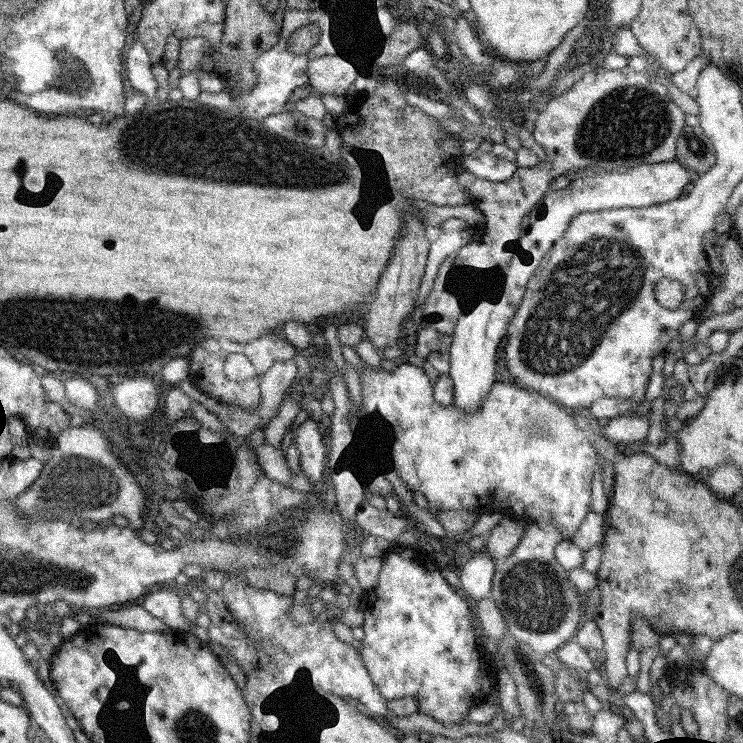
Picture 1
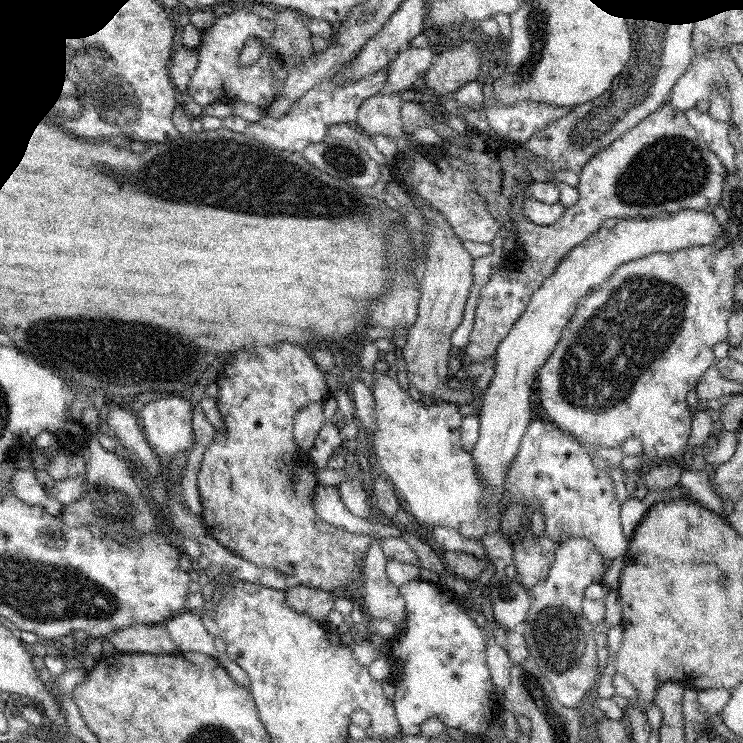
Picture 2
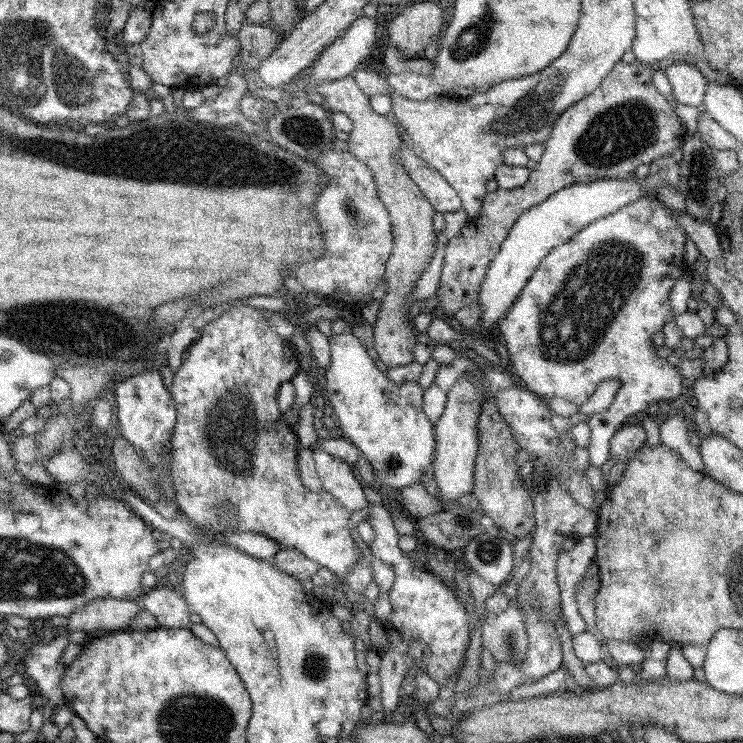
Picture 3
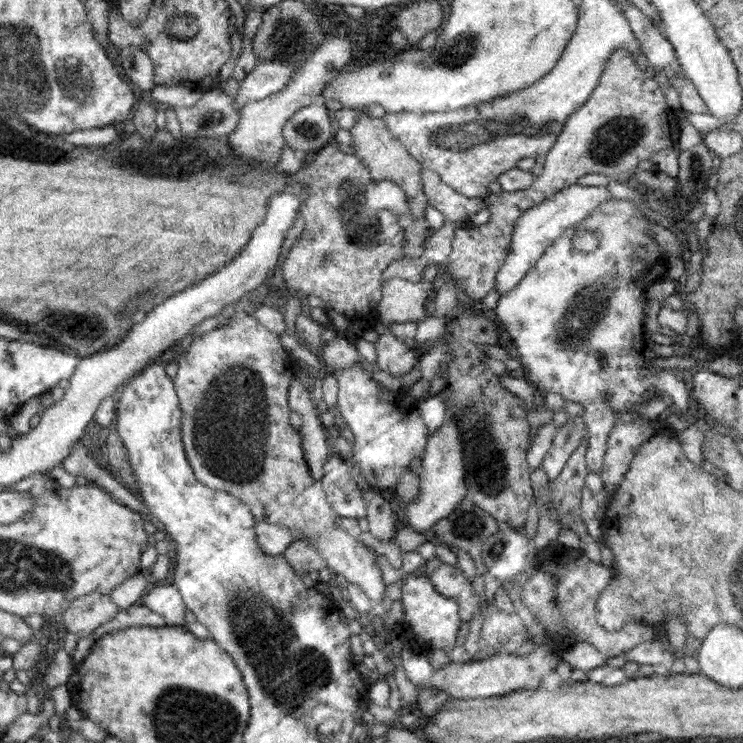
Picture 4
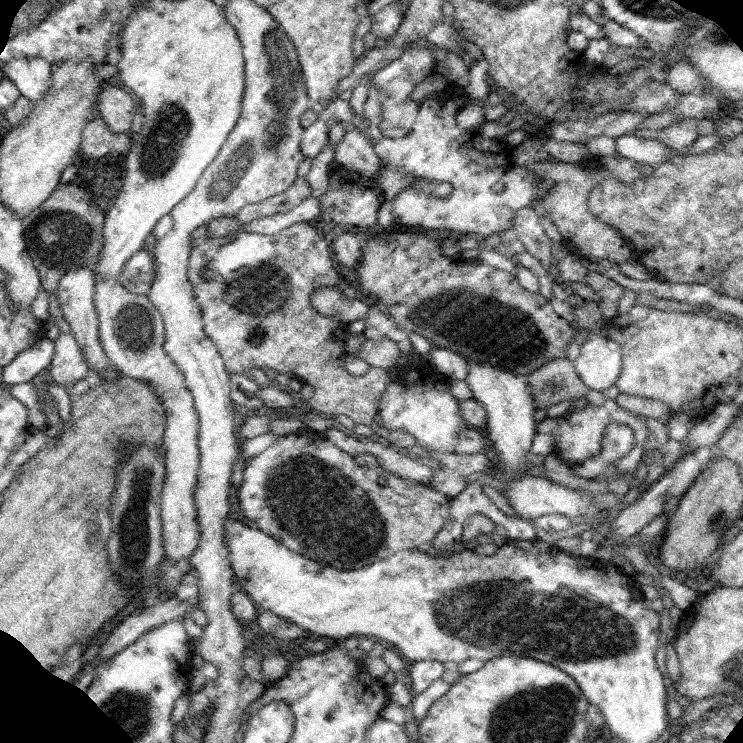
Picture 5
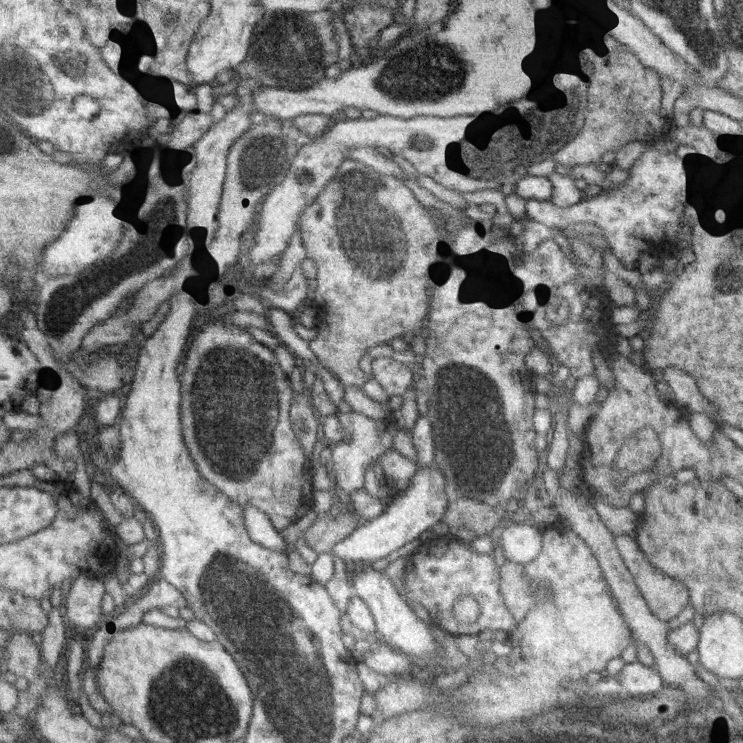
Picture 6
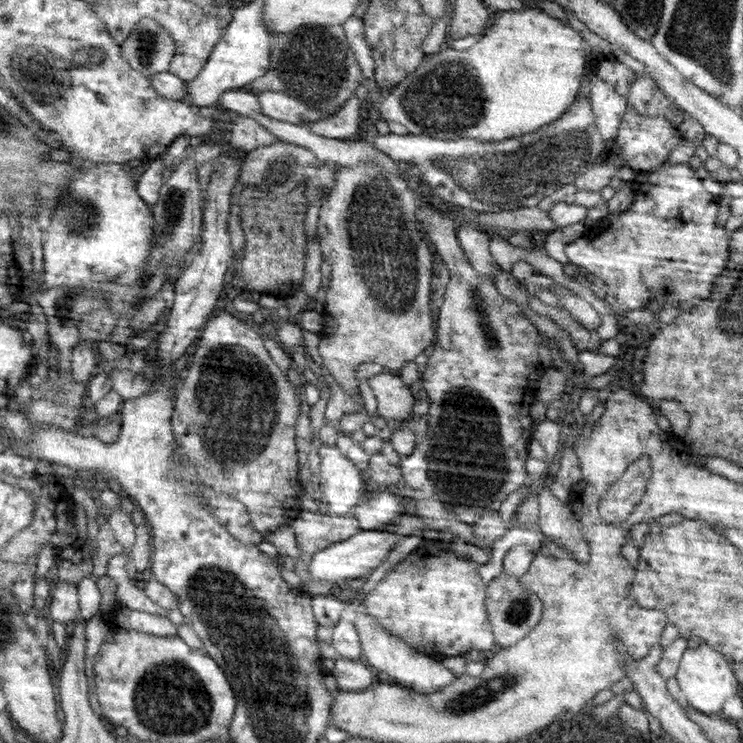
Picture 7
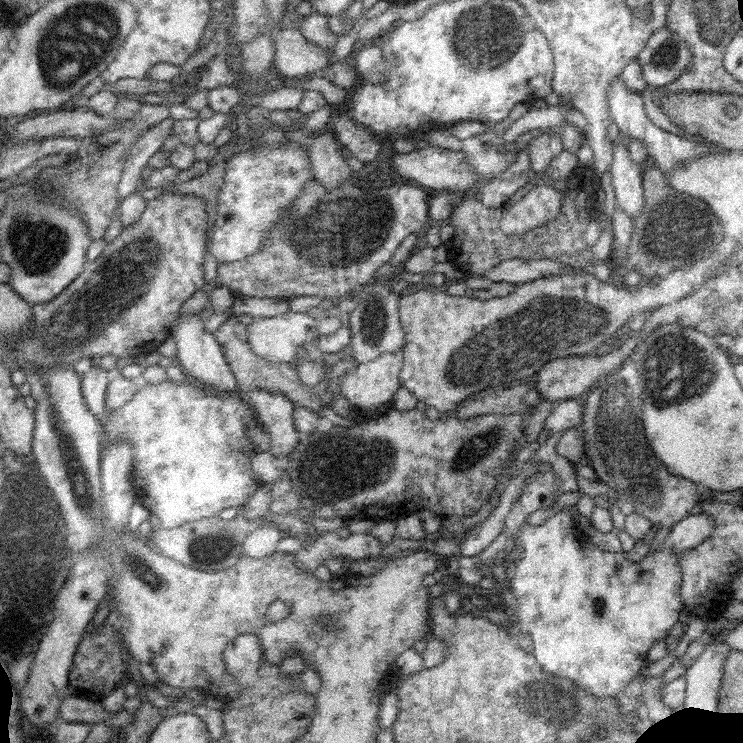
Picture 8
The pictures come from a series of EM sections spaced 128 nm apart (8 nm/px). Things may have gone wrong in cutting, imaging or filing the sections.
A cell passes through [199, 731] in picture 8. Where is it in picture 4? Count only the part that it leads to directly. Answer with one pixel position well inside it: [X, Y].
[733, 657]

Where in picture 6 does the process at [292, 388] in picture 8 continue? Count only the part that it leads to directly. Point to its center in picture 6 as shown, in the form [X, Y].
[322, 535]

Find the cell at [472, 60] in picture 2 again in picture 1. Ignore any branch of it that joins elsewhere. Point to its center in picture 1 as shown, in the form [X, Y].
[408, 38]

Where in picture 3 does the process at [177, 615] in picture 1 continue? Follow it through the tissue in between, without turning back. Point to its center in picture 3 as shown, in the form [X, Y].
[166, 603]

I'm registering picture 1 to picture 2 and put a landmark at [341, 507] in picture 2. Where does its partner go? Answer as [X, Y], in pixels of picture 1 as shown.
[313, 476]

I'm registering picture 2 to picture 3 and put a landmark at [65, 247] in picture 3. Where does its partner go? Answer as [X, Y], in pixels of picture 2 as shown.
[102, 268]

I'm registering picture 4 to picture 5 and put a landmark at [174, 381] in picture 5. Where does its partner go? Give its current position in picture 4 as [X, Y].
[244, 220]

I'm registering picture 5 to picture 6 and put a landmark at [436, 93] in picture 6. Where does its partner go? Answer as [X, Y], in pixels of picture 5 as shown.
[189, 151]

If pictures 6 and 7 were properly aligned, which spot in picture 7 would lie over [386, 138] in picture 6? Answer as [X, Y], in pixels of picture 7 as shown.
[404, 155]

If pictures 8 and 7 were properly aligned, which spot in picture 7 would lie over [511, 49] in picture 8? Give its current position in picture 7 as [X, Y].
[98, 194]

